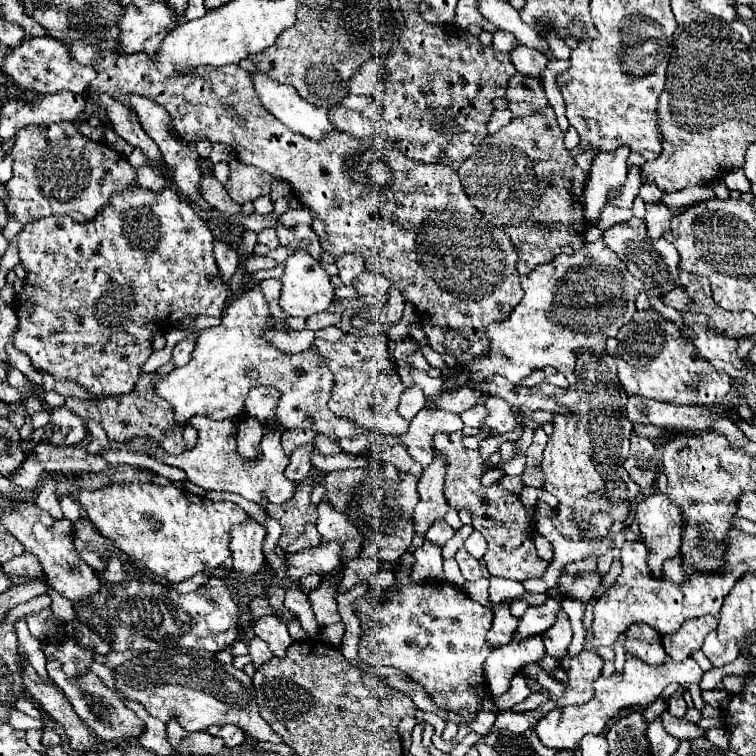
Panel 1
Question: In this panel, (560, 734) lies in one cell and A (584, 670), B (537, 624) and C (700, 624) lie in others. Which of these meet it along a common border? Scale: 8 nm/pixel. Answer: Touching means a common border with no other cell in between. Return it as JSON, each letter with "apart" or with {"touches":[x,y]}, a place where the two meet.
{"A":{"touches":[586,701]},"B":"apart","C":{"touches":[678,661]}}

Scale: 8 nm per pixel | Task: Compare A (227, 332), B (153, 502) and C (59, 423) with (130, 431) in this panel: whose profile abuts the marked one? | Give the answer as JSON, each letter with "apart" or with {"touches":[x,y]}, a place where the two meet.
{"A":{"touches":[166,404]},"B":"apart","C":{"touches":[75,413]}}

